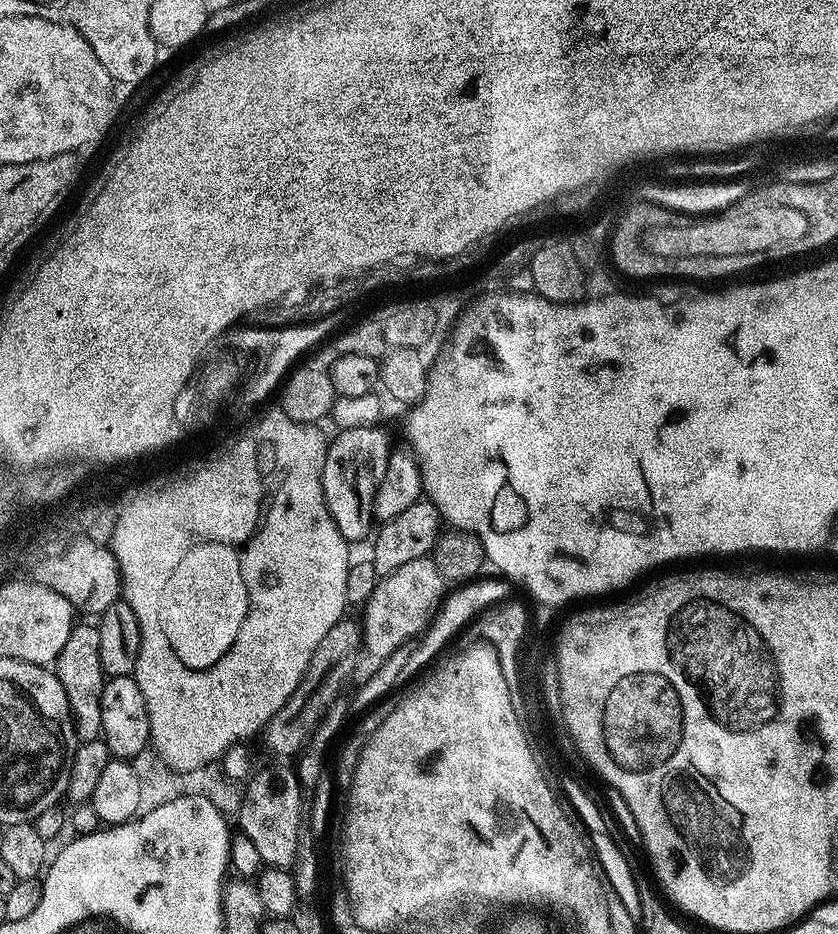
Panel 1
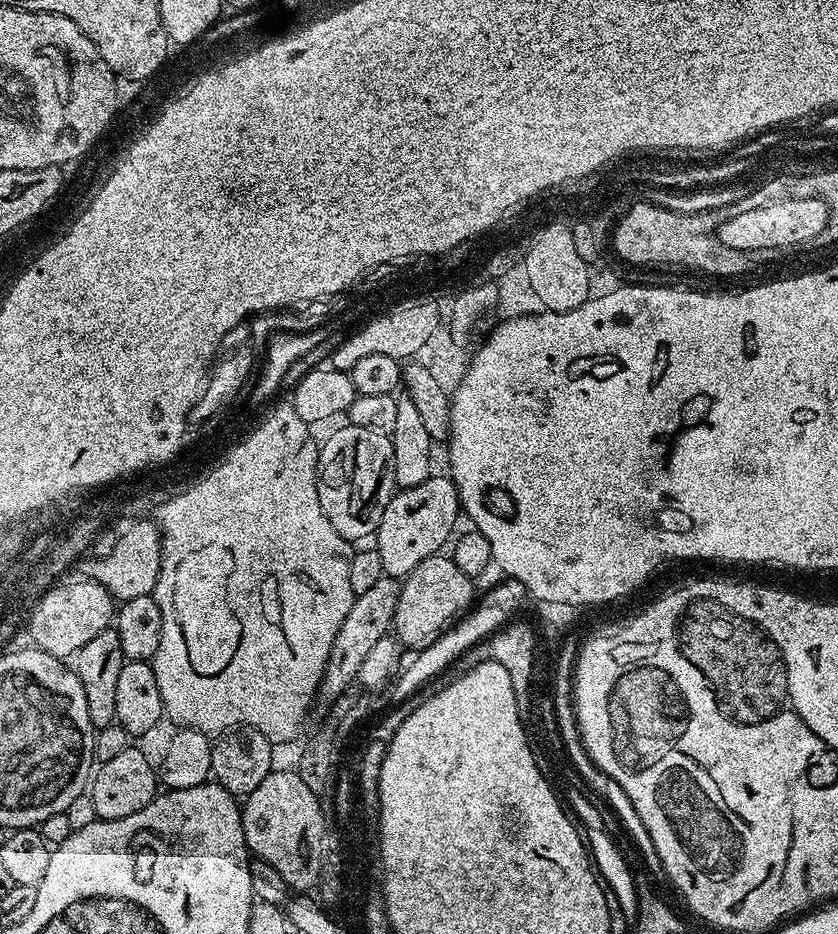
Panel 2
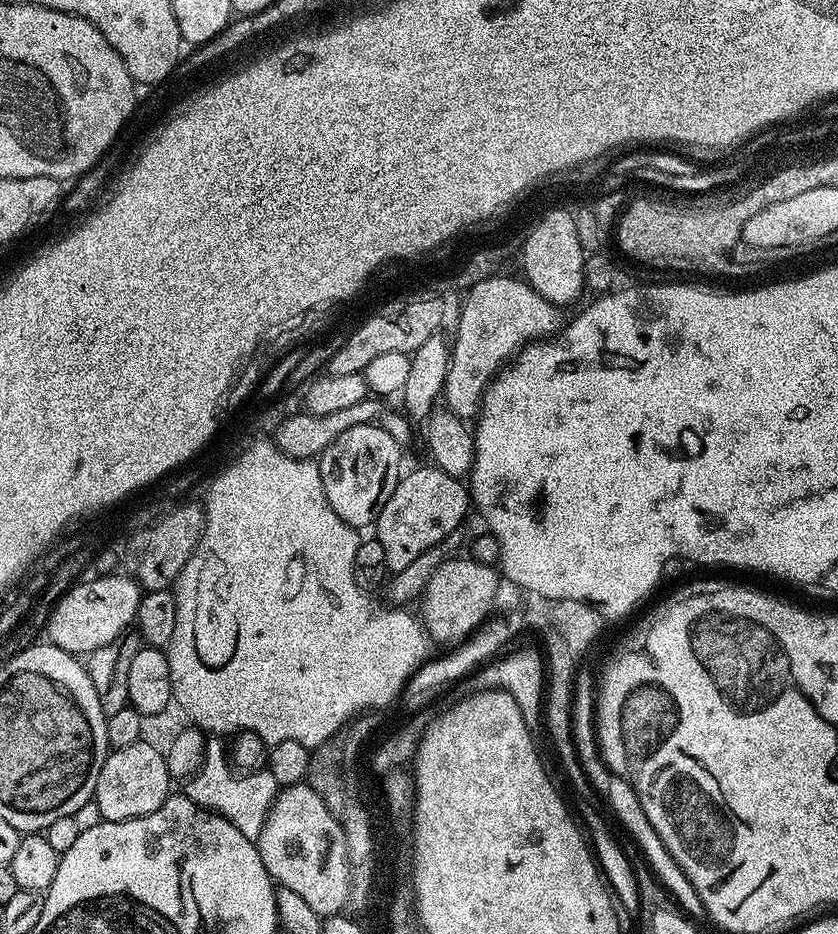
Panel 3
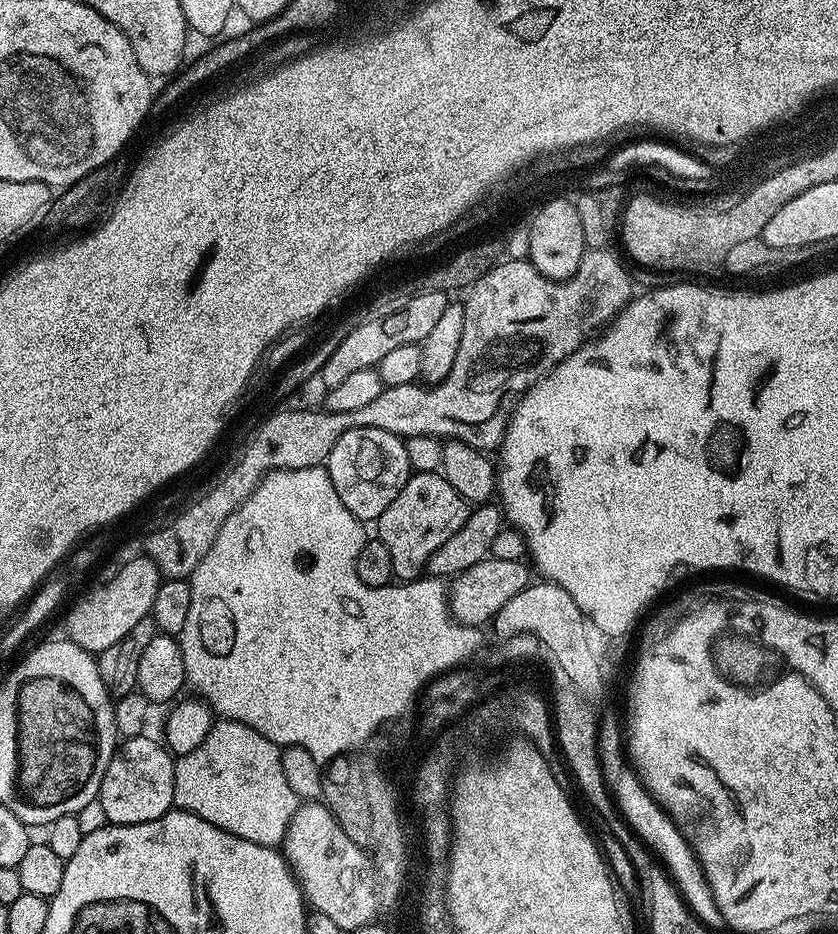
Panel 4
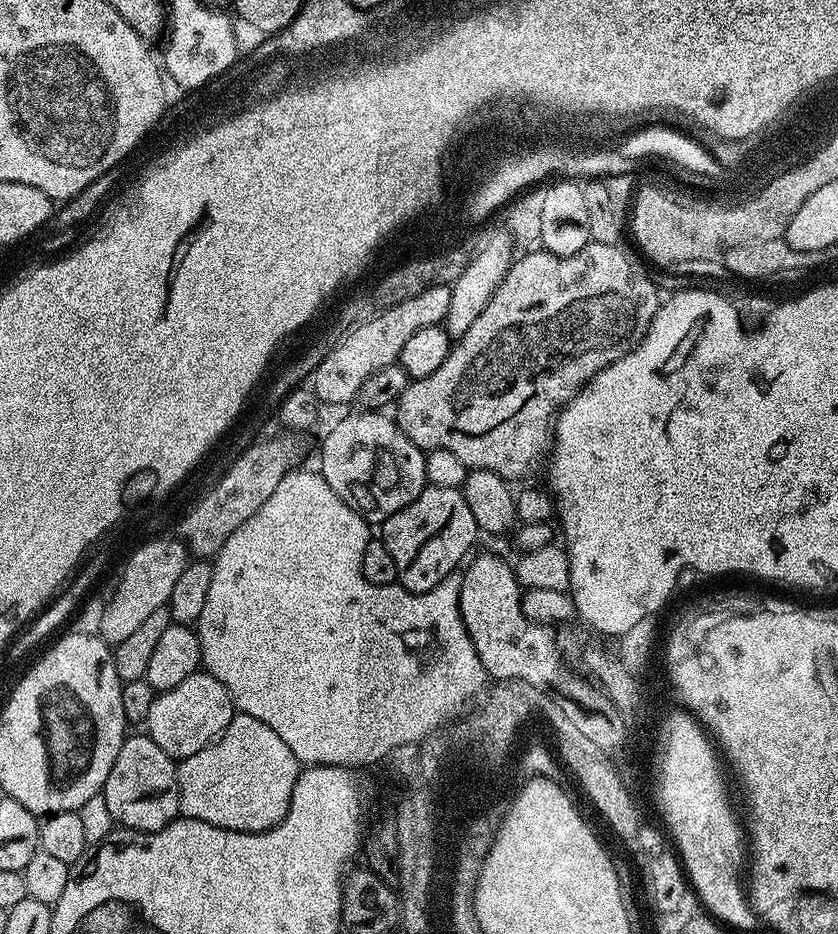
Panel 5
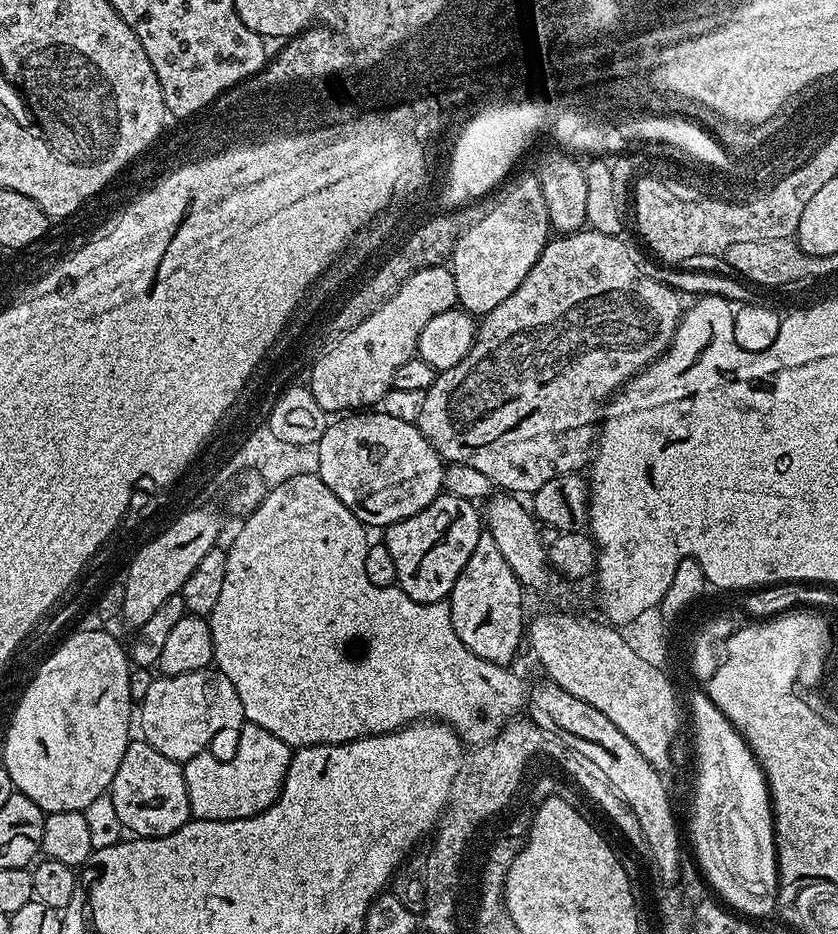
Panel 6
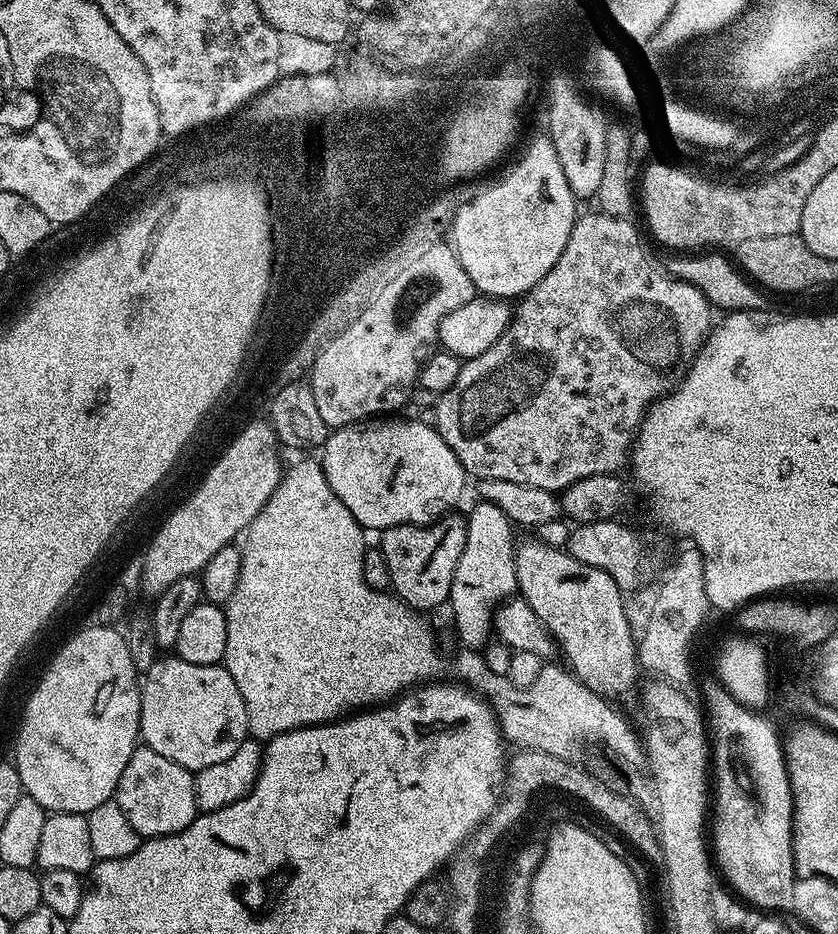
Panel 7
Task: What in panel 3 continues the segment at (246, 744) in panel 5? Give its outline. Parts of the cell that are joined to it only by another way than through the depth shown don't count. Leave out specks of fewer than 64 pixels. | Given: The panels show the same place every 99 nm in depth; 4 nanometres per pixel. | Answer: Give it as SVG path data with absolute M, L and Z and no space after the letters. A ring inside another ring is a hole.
M218 736L207 739L203 763L197 773L187 779L184 794L194 803L226 817L251 840L259 839L280 785L268 770L236 773L229 760L227 745L224 746L221 740Z

